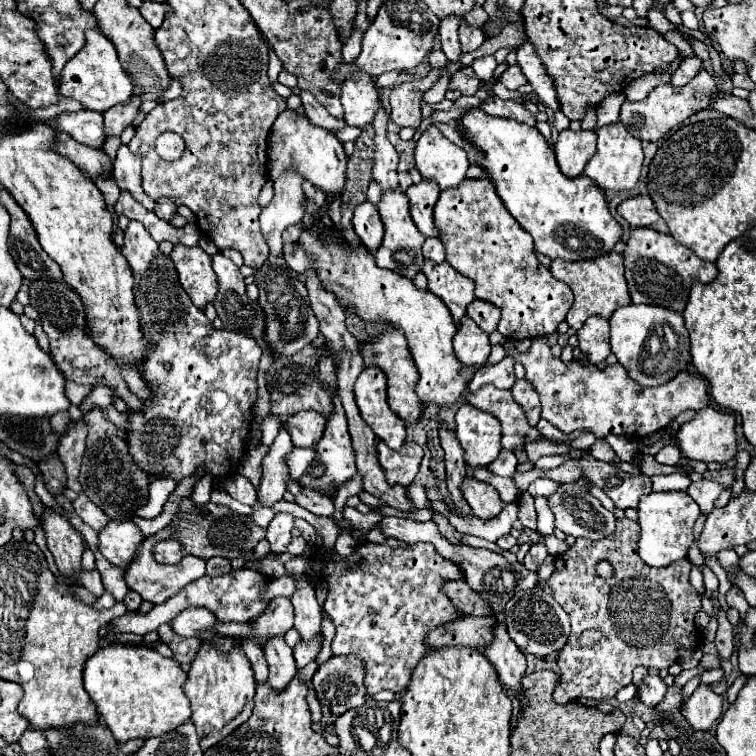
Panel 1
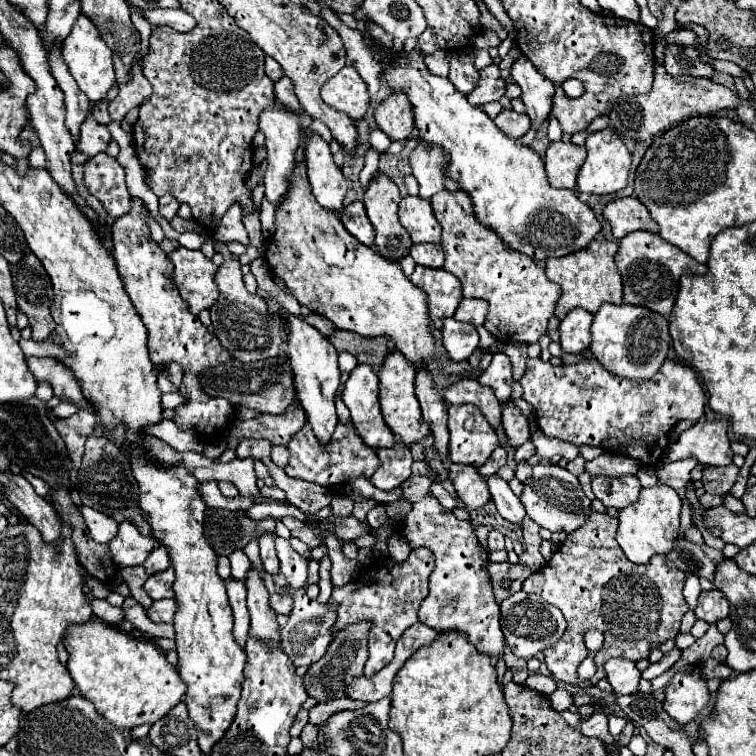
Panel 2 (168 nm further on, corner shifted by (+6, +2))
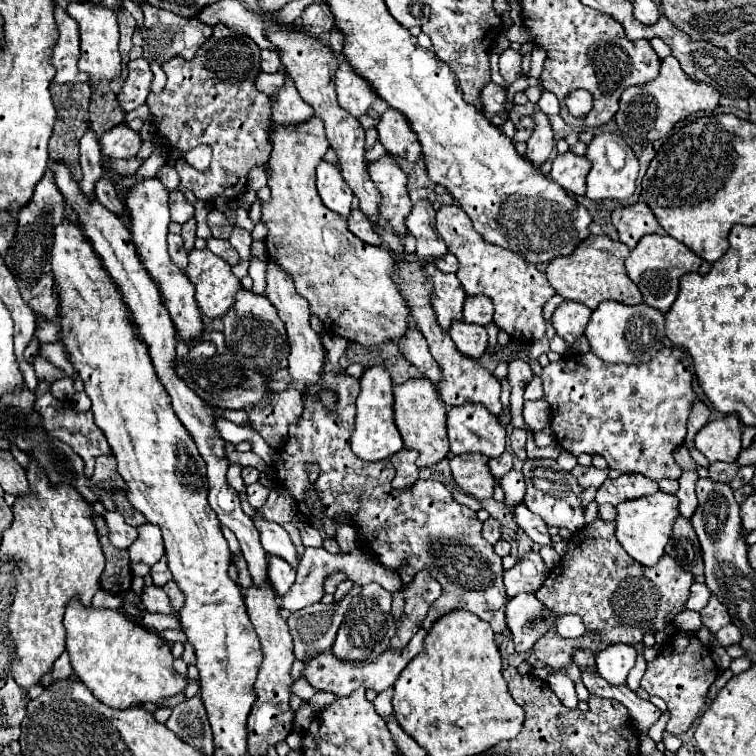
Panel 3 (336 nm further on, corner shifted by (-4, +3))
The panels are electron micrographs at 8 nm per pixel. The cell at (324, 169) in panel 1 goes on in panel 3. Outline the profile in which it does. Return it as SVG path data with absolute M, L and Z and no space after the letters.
M325 159L319 163L319 167L317 167L317 191L319 191L319 197L323 199L323 203L331 211L335 211L343 217L349 215L353 191L343 181L343 175L339 173L339 165L327 163Z

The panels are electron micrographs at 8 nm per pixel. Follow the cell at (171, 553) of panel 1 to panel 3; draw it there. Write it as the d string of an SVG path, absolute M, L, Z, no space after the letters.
M163 557L161 561L157 561L153 567L151 567L151 577L153 577L153 583L157 587L163 587L167 581L171 581L171 571L167 567L167 557Z

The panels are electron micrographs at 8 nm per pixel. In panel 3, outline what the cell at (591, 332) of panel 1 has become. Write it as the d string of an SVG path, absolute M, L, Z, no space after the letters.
M565 301L553 315L553 327L557 335L567 341L567 345L573 345L579 337L585 335L589 317L591 317L591 309L583 307L583 303Z

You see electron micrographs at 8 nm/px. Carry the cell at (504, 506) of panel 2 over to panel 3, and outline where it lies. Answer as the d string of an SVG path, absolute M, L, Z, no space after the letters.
M523 503L515 505L513 515L515 515L517 525L519 525L535 543L539 543L539 545L549 545L549 543L551 543L551 535L547 533L547 525L543 523L543 519L541 519L539 515L531 513L531 511L527 509L527 505L523 505Z

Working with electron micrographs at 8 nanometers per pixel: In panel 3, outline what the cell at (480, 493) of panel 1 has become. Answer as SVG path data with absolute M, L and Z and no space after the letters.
M469 453L469 455L457 455L451 457L451 473L457 485L475 499L489 499L493 497L495 477L491 475L487 467L487 457L481 453Z

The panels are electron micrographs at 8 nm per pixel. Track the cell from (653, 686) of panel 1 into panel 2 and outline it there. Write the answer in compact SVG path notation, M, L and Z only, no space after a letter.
M611 658L605 662L605 678L609 680L615 694L629 696L637 692L639 686L639 670L631 660Z

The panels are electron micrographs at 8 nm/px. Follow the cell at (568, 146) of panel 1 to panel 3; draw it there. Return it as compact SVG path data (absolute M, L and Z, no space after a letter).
M567 151L553 159L551 179L559 183L567 193L585 195L585 177L589 169L591 169L591 161L587 161L585 155L575 155Z

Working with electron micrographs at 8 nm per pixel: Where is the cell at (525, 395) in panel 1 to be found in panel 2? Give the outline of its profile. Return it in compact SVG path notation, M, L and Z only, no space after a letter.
M505 406L503 408L503 430L505 430L505 434L509 438L509 444L513 448L519 448L531 436L527 418L515 406Z

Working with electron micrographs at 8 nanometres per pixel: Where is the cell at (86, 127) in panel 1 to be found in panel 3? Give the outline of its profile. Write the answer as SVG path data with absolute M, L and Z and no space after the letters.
M125 123L115 125L113 129L105 131L101 135L101 153L103 157L121 157L121 159L131 159L137 155L141 147L141 137L135 133L131 127Z

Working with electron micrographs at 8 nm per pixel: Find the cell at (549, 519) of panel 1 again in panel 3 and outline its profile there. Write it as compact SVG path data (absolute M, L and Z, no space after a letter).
M509 471L503 479L501 479L501 487L505 491L505 505L509 509L513 509L515 503L519 503L519 493L525 493L525 481L523 475L517 471Z

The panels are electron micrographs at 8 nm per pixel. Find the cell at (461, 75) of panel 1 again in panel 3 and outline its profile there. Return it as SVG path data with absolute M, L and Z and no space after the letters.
M513 49L503 51L499 57L499 73L507 85L515 83L515 79L521 77L521 55Z

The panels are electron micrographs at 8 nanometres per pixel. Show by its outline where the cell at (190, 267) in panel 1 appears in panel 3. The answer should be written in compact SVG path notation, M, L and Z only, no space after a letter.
M193 249L189 253L189 265L185 269L191 283L195 283L195 299L205 317L223 317L235 301L235 293L241 287L233 275L231 265L209 249Z

